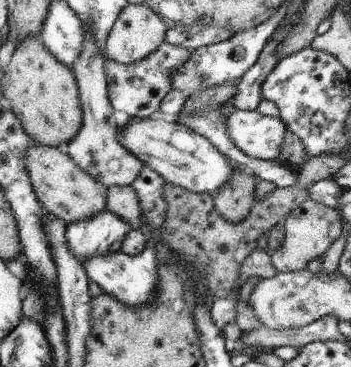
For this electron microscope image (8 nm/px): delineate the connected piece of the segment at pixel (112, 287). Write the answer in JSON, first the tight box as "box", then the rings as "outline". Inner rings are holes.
{"box":[82,206,159,307],"outline":[[[142,206],[140,230],[143,235],[147,236],[147,247],[141,254],[130,256],[120,250],[115,251],[115,253],[91,257],[89,261],[82,264],[91,282],[97,283],[102,291],[113,295],[115,299],[119,299],[119,303],[123,303],[127,307],[143,307],[143,305],[151,303],[159,291],[158,256],[157,251],[155,251],[155,239],[151,235],[151,229],[145,223]]]}

